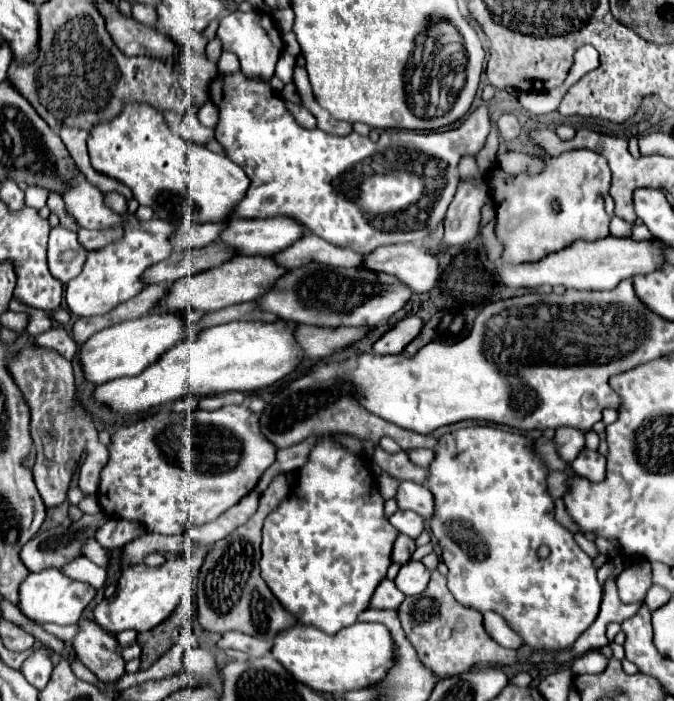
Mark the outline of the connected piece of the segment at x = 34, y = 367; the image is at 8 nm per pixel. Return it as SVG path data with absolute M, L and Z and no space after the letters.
M28 346L14 356L14 360L10 362L10 372L32 410L32 440L38 452L32 476L44 504L52 508L66 500L72 474L78 468L80 456L86 448L88 430L96 428L92 424L90 412L76 400L72 364L54 350Z

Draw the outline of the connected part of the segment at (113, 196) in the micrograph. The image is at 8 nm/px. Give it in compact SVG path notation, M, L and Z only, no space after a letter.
M110 192L106 194L106 204L116 212L116 214L124 214L126 212L126 198L116 194L116 192Z

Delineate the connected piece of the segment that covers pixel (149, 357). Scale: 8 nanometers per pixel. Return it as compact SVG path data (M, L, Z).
M192 310L190 314L150 314L136 320L114 324L94 334L80 350L80 360L84 366L86 378L96 384L104 384L124 376L138 376L142 370L158 362L158 358L162 358L166 350L170 350L184 338L190 338L190 340L198 338L198 334L202 332L200 320L202 316Z

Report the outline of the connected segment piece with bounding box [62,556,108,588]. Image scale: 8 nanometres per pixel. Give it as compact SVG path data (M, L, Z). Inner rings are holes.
M82 556L82 558L76 558L76 560L70 562L68 566L64 566L62 572L64 572L66 576L70 576L72 580L80 580L80 582L86 582L86 584L96 586L96 588L104 588L106 578L108 578L108 574L106 574L104 568L96 566L94 562L90 562L90 560L84 558L84 556Z

